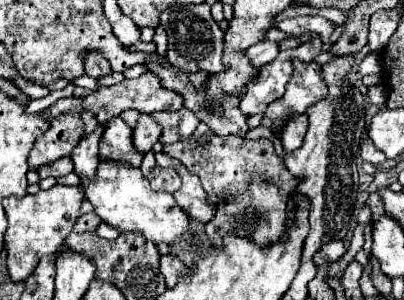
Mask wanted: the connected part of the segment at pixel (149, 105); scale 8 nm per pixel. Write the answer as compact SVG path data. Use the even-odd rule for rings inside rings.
M145 72L143 76L139 76L135 80L123 80L123 82L115 84L115 86L99 88L99 90L91 92L85 98L65 98L65 100L59 100L55 106L51 106L49 120L53 120L55 116L59 116L63 112L83 112L83 110L89 110L89 112L95 114L97 122L105 124L105 122L113 120L115 116L119 116L127 108L139 110L143 114L153 114L153 112L161 112L161 110L179 110L181 106L183 106L183 98L179 94L175 94L173 90L163 88L161 78L155 76L153 72Z

